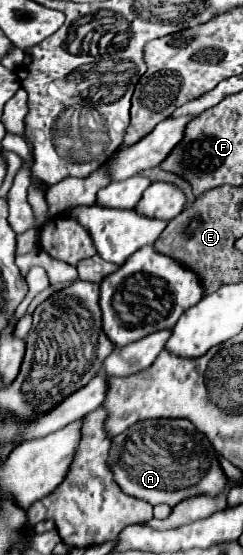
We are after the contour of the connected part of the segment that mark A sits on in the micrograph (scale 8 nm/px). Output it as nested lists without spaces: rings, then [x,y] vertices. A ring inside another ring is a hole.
[[[143,420],[129,426],[111,442],[109,468],[113,470],[117,484],[125,494],[153,506],[175,506],[191,494],[215,496],[227,484],[227,476],[217,462],[211,442],[207,442],[203,434],[197,434],[195,426],[187,420]]]

